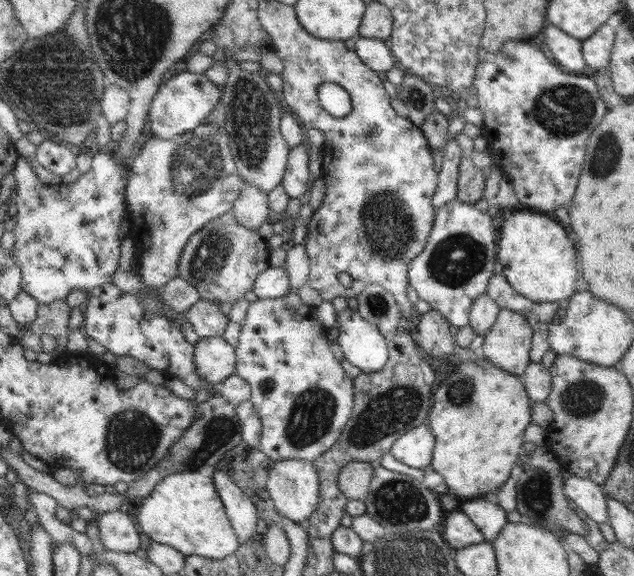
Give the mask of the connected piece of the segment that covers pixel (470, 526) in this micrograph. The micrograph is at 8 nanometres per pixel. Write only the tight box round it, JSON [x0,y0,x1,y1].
[441,511,485,549]

